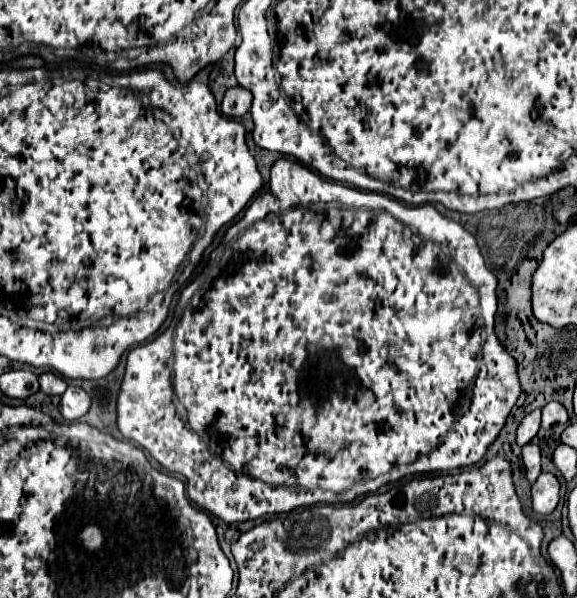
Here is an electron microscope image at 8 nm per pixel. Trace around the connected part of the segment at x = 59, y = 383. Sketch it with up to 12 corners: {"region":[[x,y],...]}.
{"region":[[56,373],[40,375],[40,389],[62,395],[66,381]]}

